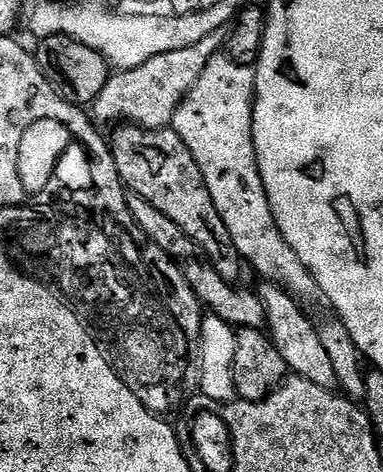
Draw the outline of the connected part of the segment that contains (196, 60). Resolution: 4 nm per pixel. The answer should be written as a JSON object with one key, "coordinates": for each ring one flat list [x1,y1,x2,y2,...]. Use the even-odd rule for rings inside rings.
{"coordinates":[[227,27,219,28,214,30,214,34,206,34,206,38,194,46,158,54,142,66,125,68,109,75,102,94,98,94,98,98,90,105,91,119,100,126,116,126,127,122,138,124,142,128,169,127,178,106,188,97,190,90,194,89,212,56,219,56,225,51,228,34]]}

